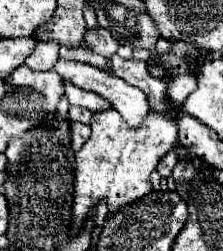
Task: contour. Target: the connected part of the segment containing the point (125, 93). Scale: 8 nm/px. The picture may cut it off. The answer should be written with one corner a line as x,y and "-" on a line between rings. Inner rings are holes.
58,60
54,70
62,78
70,80
74,86
104,96
110,102
110,106
122,114
128,126
140,126
150,110
142,90
122,82
120,78
116,78
106,70
68,60

